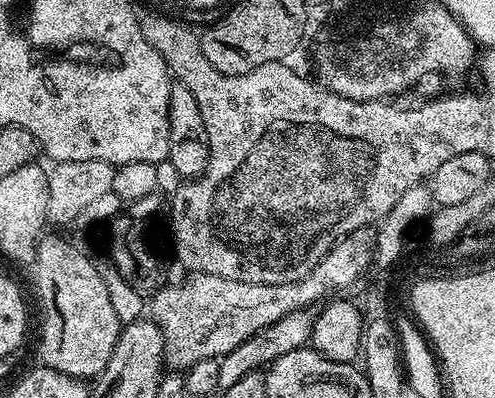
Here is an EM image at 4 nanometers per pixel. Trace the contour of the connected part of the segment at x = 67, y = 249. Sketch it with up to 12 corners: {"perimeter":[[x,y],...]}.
{"perimeter":[[66,236],[32,253],[41,363],[97,378],[120,325],[98,268]]}

